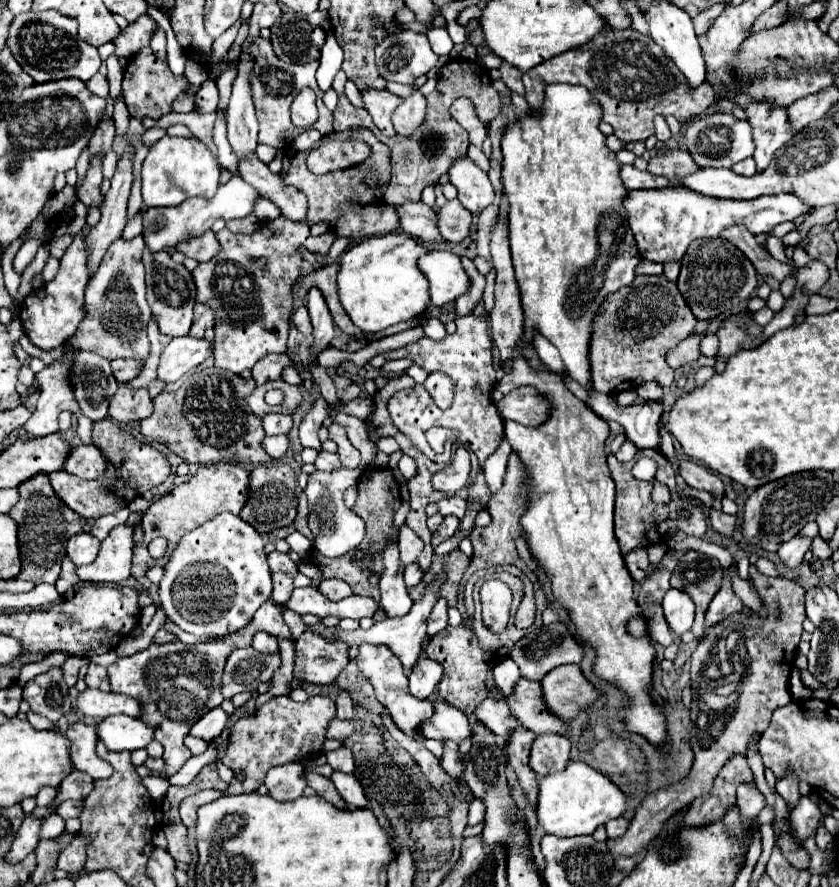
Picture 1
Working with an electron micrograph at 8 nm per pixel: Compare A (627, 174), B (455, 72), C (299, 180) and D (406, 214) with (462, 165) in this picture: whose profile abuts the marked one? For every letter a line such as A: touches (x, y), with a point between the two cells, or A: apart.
A: apart
B: touches (455, 161)
C: apart
D: apart

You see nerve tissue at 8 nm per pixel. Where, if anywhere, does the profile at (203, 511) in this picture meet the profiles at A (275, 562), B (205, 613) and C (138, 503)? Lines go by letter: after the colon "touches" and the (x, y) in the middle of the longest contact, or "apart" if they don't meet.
A: apart
B: touches (202, 525)
C: touches (153, 503)

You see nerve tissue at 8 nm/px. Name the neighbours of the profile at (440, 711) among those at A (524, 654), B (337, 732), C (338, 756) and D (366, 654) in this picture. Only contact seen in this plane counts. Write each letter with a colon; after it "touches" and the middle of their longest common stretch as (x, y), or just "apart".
A: apart
B: apart
C: apart
D: touches (429, 720)

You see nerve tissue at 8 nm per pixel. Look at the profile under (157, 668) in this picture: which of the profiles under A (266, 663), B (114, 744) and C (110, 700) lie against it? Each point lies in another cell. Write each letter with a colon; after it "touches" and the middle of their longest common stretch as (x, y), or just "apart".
A: touches (223, 670)
B: touches (148, 726)
C: touches (131, 697)

